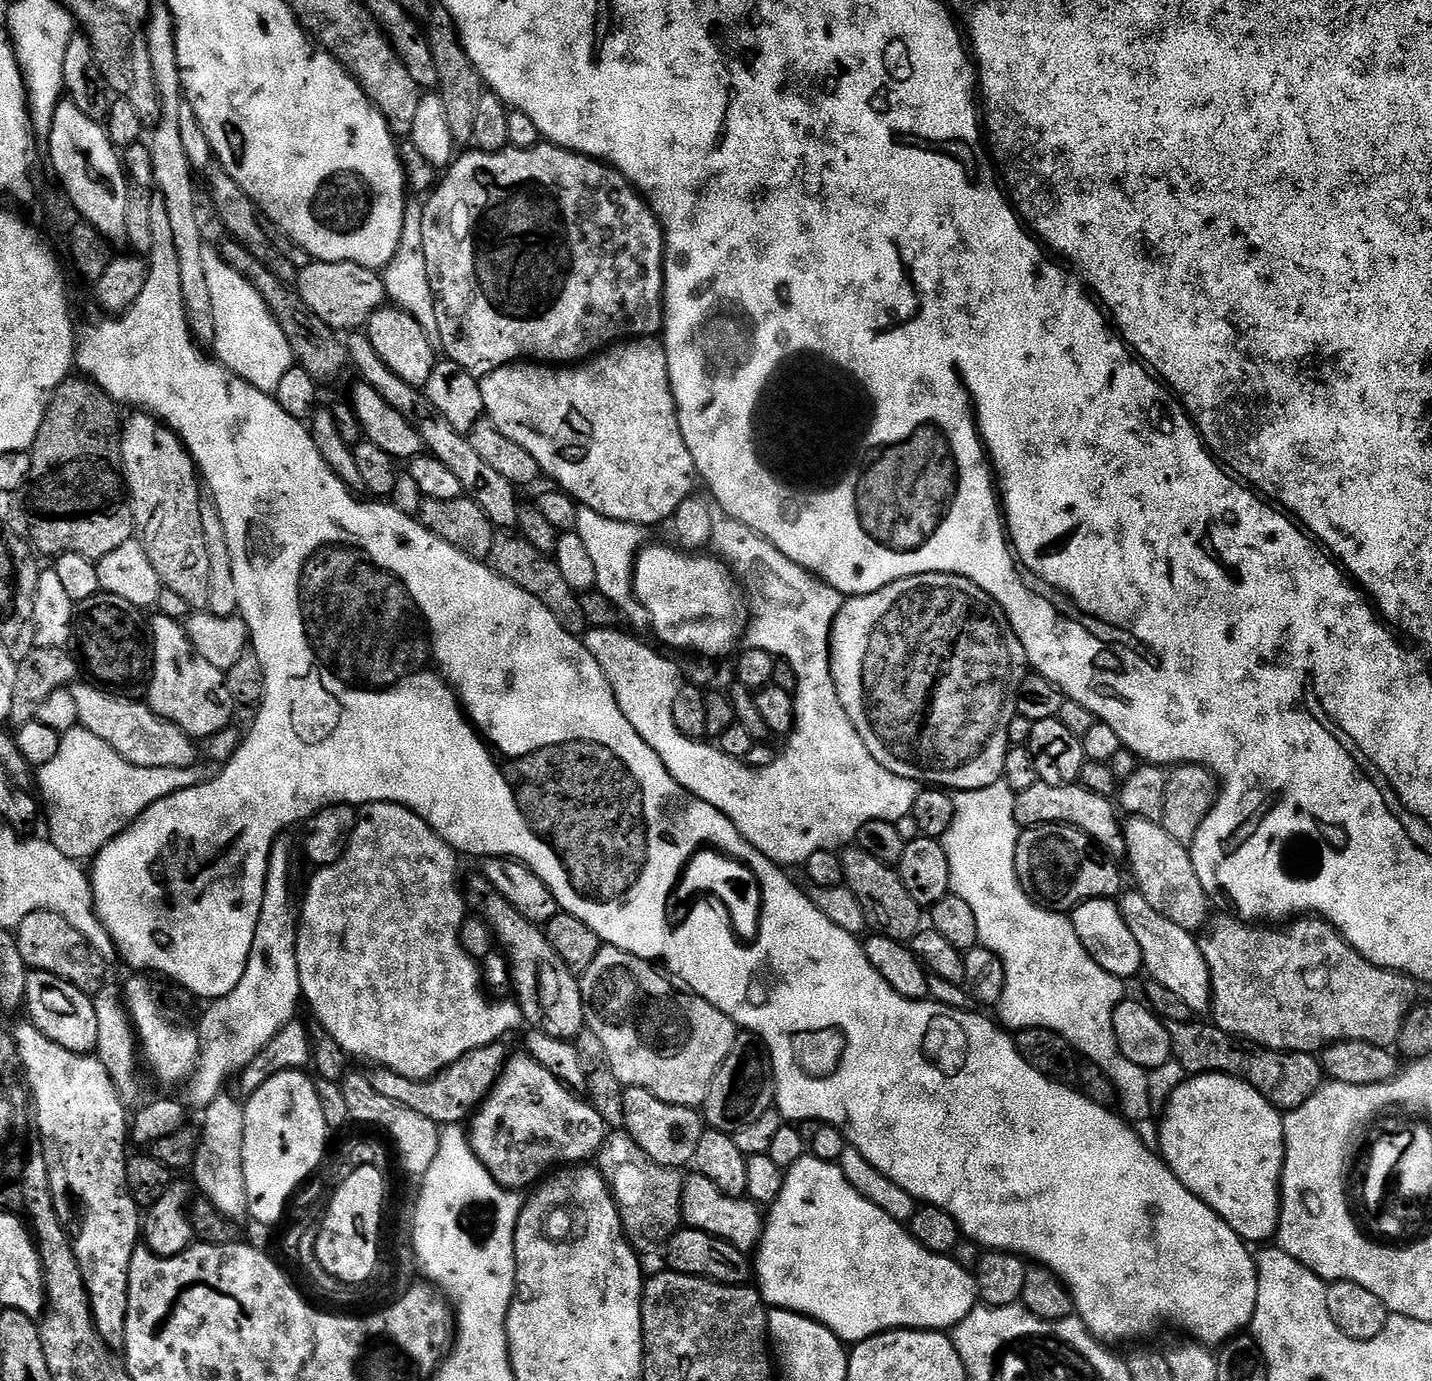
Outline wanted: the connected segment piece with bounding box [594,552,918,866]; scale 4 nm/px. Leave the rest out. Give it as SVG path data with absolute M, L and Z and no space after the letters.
M781 552L780 560L760 560L760 564L764 564L764 568L760 568L760 584L752 584L752 595L746 600L747 607L748 604L752 607L752 621L749 619L746 624L746 644L749 648L766 650L777 661L784 663L785 660L796 675L796 725L792 728L791 736L787 737L785 744L788 745L784 753L781 756L779 753L778 758L765 768L751 768L745 761L722 754L715 743L691 740L677 730L673 710L684 677L676 663L659 656L650 647L620 632L621 629L617 627L595 629L594 651L598 666L615 692L615 700L622 714L626 715L626 720L654 750L654 754L662 758L673 778L690 795L726 814L726 818L734 822L738 834L742 834L742 838L746 838L746 842L757 848L763 856L781 866L803 866L810 854L831 852L851 845L866 822L895 822L911 813L918 784L910 778L890 774L890 770L886 770L886 766L882 766L878 758L866 750L866 742L862 742L858 730L854 730L854 722L850 722L846 710L842 710L832 677L830 641L832 623L844 605L845 597Z

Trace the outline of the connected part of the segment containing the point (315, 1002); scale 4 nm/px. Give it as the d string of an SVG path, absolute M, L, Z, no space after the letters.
M366 804L359 809L356 829L350 838L343 858L325 868L313 871L312 881L304 892L304 905L298 908L296 926L297 970L301 978L303 999L312 1007L317 1016L319 1027L329 1032L347 1052L349 1057L369 1060L369 1065L389 1068L411 1080L431 1080L446 1066L458 1062L470 1050L478 1050L487 1044L494 1044L505 1039L507 1032L524 1024L524 1015L515 999L490 998L482 983L482 968L477 960L470 958L462 950L460 931L466 919L466 896L456 885L456 859L458 853L451 848L430 825L410 808L400 804Z

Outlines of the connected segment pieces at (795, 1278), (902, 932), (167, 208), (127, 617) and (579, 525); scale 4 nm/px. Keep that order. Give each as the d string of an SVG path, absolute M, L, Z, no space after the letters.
M806 1154L785 1171L782 1194L778 1194L776 1201L767 1209L760 1247L754 1253L754 1280L765 1305L773 1309L784 1308L787 1312L797 1312L799 1316L808 1316L829 1328L848 1346L858 1345L871 1336L879 1336L882 1332L893 1330L951 1330L961 1324L978 1304L976 1277L969 1269L958 1266L958 1262L952 1259L951 1255L939 1256L926 1250L926 1246L918 1243L905 1225L894 1222L894 1218L878 1210L874 1202L866 1202L866 1198L862 1198L862 1194L858 1194L858 1190L854 1190L854 1186L846 1182L846 1174L842 1174L839 1163L822 1162L811 1154Z
M855 846L849 847L843 853L842 859L844 884L852 891L854 898L858 898L858 906L862 906L862 914L866 914L868 928L877 936L894 938L901 942L912 941L922 931L922 909L918 902L914 902L914 898L910 898L906 886L902 886L899 871L893 865L878 862L878 858L870 858L870 854Z
M153 3L148 10L148 18L142 28L142 42L148 47L150 56L150 70L154 70L154 82L156 83L156 95L160 98L160 115L151 129L152 140L150 147L154 158L154 178L156 179L155 191L160 191L164 199L164 212L168 215L168 232L172 235L170 247L178 250L178 271L182 278L182 298L184 309L188 315L188 328L192 331L192 339L201 346L215 345L214 316L210 306L210 290L206 283L206 273L202 267L202 250L206 247L202 234L198 234L198 225L194 219L194 198L198 194L197 188L192 186L194 173L190 162L186 158L186 150L182 147L182 134L178 131L178 110L182 103L182 89L180 87L180 67L178 66L178 54L176 53L176 23L172 17L167 3Z
M100 592L94 598L86 598L75 605L72 618L72 638L70 651L77 661L89 672L91 679L99 687L127 700L140 700L147 697L148 682L152 679L152 641L145 613L136 608L126 598L118 598L109 592Z
M580 506L574 531L578 534L578 538L582 538L590 559L594 561L595 591L601 592L616 607L617 613L623 619L625 616L636 624L647 625L648 615L644 607L636 601L636 591L632 589L632 571L636 568L636 554L646 544L645 529L638 524L606 518L594 510Z

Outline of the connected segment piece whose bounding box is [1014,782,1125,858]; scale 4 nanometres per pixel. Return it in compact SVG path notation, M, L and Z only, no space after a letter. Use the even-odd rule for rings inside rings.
M1038 782L1030 786L1030 790L1016 793L1014 814L1016 823L1021 829L1035 828L1037 824L1068 824L1071 828L1079 828L1081 832L1091 836L1109 857L1120 858L1125 855L1122 824L1121 821L1116 821L1117 809L1109 797L1094 794L1079 783L1047 783ZM1112 804L1114 809L1112 809Z

